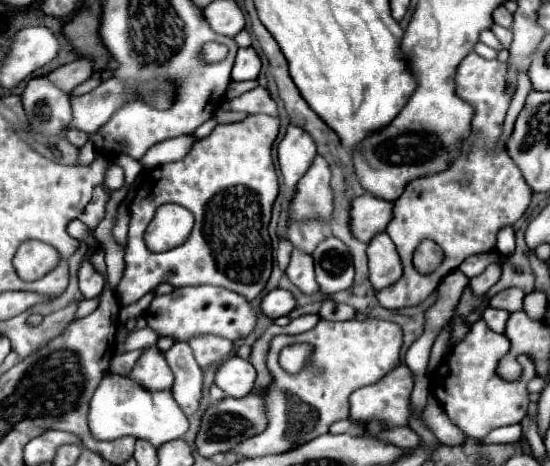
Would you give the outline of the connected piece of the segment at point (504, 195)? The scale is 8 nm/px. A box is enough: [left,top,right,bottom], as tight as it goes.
[376,52,532,310]

